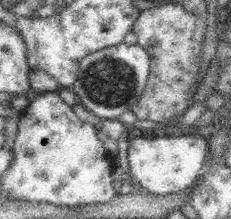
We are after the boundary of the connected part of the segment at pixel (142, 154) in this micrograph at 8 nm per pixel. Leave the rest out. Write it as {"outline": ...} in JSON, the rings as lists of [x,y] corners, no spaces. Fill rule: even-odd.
{"outline":[[[130,133],[127,151],[129,171],[143,191],[156,195],[178,193],[194,185],[194,181],[204,170],[208,148],[208,141],[197,134],[158,137],[150,133],[146,135]]]}

